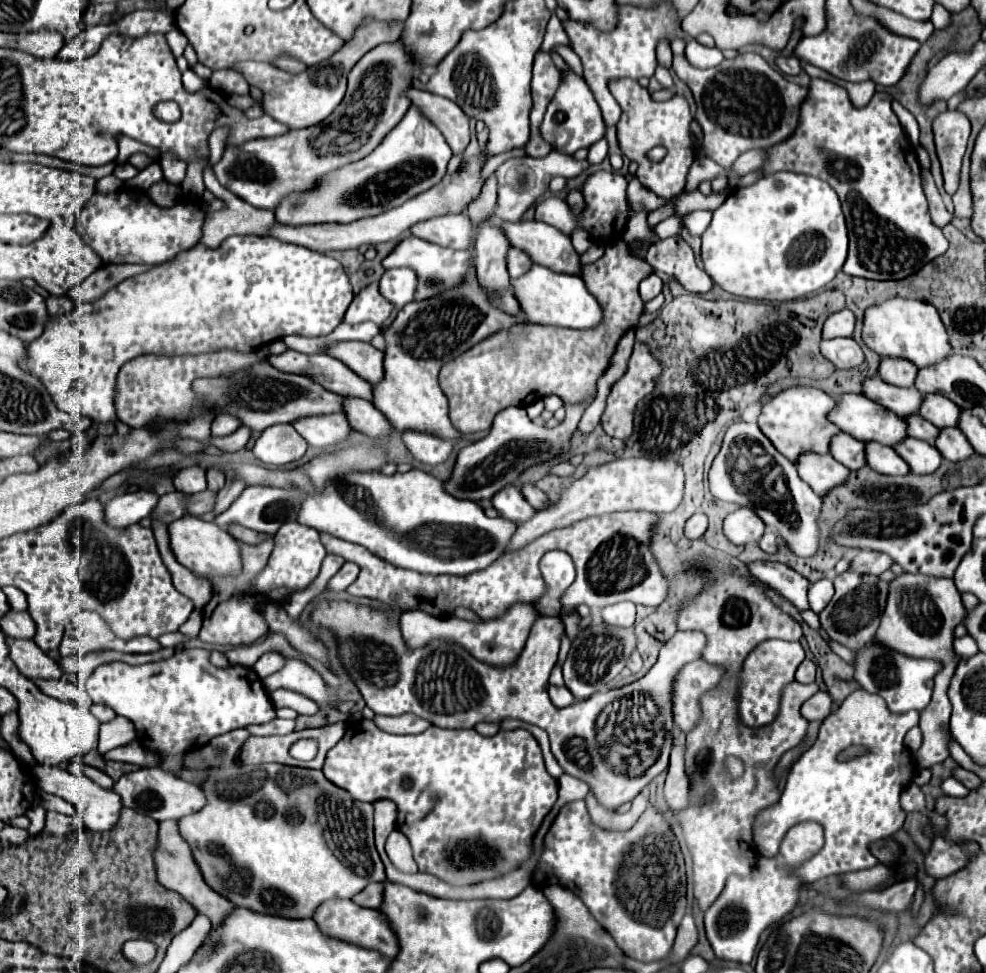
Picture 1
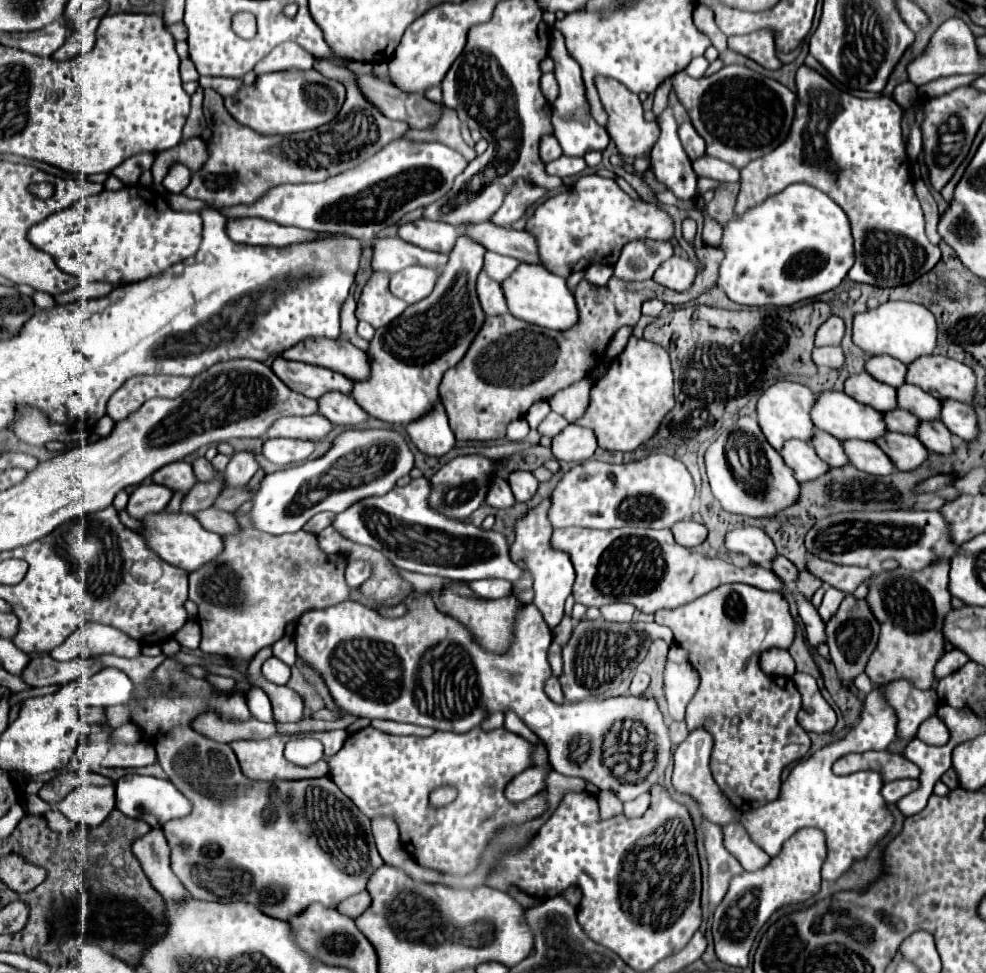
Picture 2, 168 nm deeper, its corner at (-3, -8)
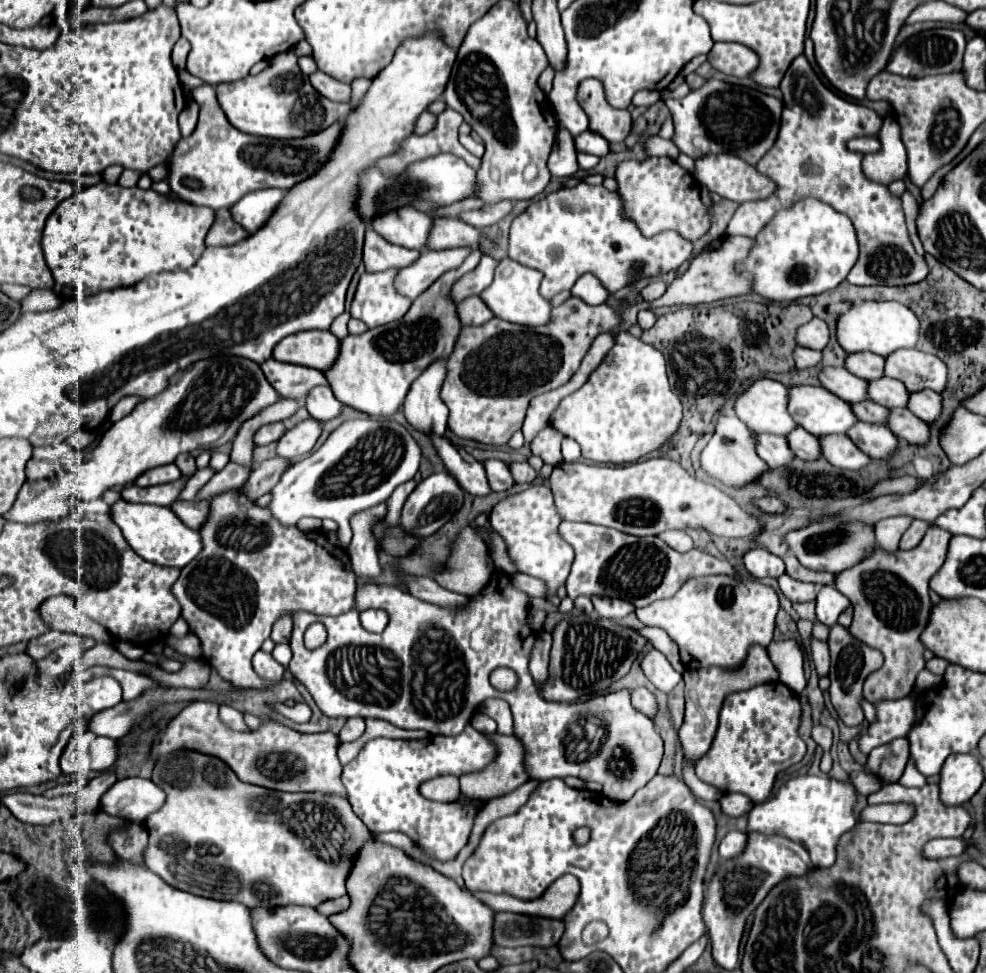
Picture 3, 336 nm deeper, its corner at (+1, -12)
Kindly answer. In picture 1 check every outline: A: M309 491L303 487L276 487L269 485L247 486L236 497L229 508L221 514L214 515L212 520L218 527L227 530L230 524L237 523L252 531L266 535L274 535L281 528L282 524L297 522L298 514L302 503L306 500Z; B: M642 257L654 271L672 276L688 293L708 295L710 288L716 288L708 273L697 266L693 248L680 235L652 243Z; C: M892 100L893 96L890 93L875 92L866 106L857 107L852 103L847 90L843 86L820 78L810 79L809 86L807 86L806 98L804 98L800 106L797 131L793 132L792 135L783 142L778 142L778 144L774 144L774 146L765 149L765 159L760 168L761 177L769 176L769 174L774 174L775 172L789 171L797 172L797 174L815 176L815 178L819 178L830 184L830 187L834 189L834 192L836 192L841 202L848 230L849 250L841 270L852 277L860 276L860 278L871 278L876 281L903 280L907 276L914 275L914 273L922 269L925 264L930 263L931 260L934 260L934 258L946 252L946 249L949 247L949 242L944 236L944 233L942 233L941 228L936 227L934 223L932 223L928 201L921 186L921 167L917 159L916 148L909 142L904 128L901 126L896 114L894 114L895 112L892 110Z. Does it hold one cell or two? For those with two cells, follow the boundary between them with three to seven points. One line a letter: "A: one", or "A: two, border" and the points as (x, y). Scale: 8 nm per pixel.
A: one
B: one
C: one

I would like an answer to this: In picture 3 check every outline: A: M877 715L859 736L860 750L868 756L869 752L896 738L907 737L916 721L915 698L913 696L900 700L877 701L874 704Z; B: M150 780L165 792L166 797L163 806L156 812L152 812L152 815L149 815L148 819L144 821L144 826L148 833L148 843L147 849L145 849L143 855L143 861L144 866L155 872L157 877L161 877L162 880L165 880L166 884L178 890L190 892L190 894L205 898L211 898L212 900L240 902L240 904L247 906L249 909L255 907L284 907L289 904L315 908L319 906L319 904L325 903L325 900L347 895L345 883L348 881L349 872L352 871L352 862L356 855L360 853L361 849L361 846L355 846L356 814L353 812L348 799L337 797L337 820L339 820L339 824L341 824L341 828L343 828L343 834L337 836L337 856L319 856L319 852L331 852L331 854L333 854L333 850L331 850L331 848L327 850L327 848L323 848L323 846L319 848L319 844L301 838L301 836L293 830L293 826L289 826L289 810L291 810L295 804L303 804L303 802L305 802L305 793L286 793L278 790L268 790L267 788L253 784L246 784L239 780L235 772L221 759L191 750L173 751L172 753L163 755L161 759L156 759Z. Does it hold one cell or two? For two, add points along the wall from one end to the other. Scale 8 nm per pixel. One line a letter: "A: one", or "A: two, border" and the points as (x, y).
A: one
B: one

